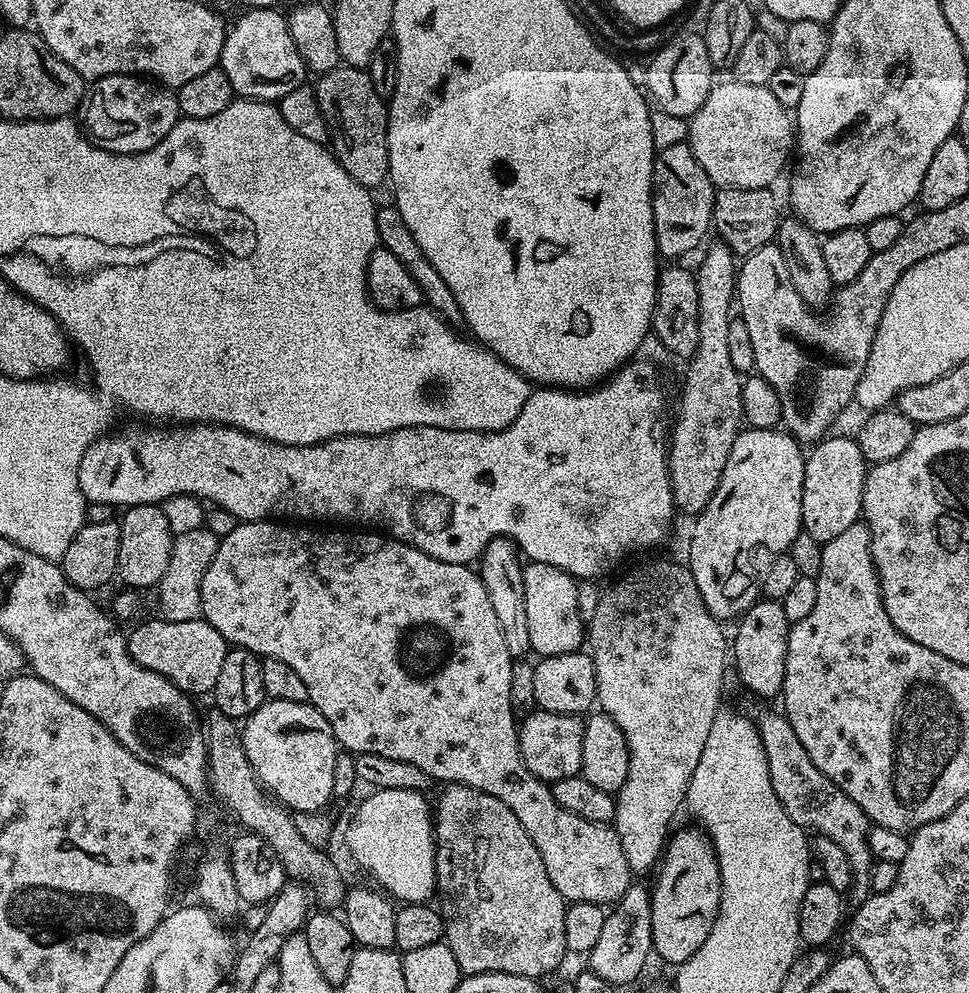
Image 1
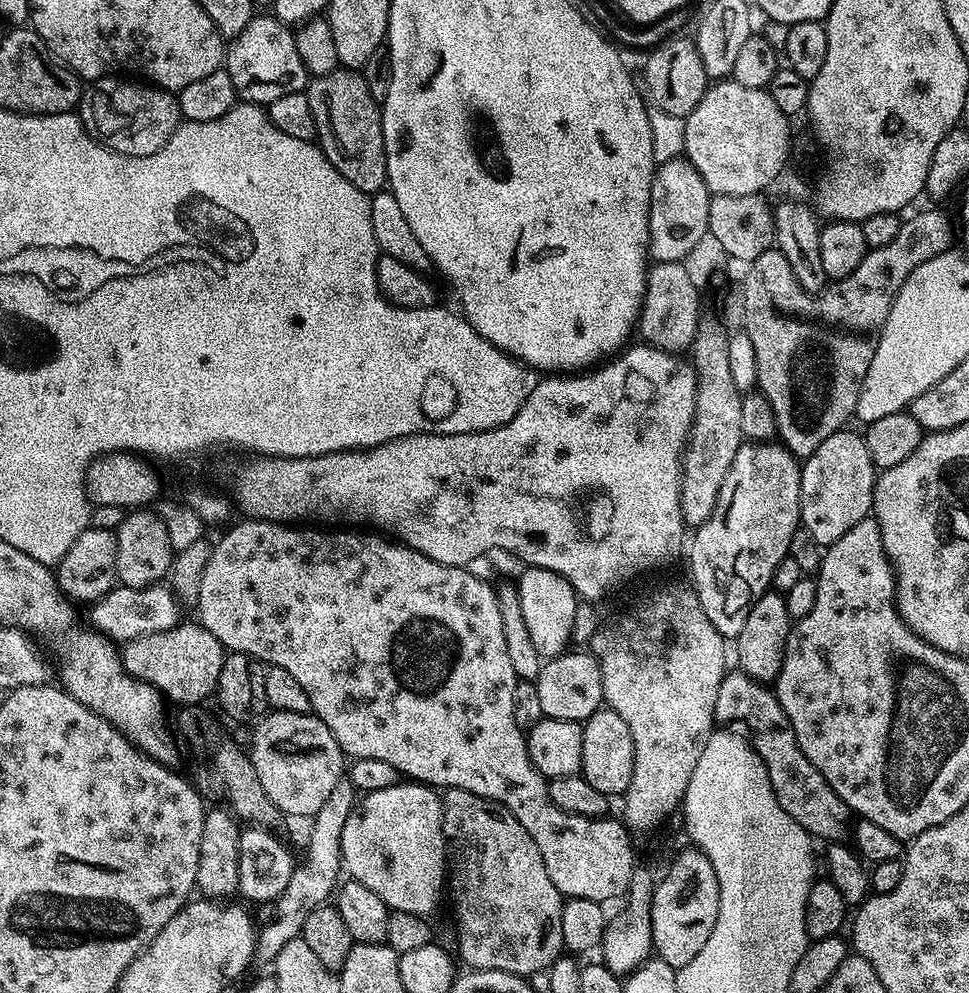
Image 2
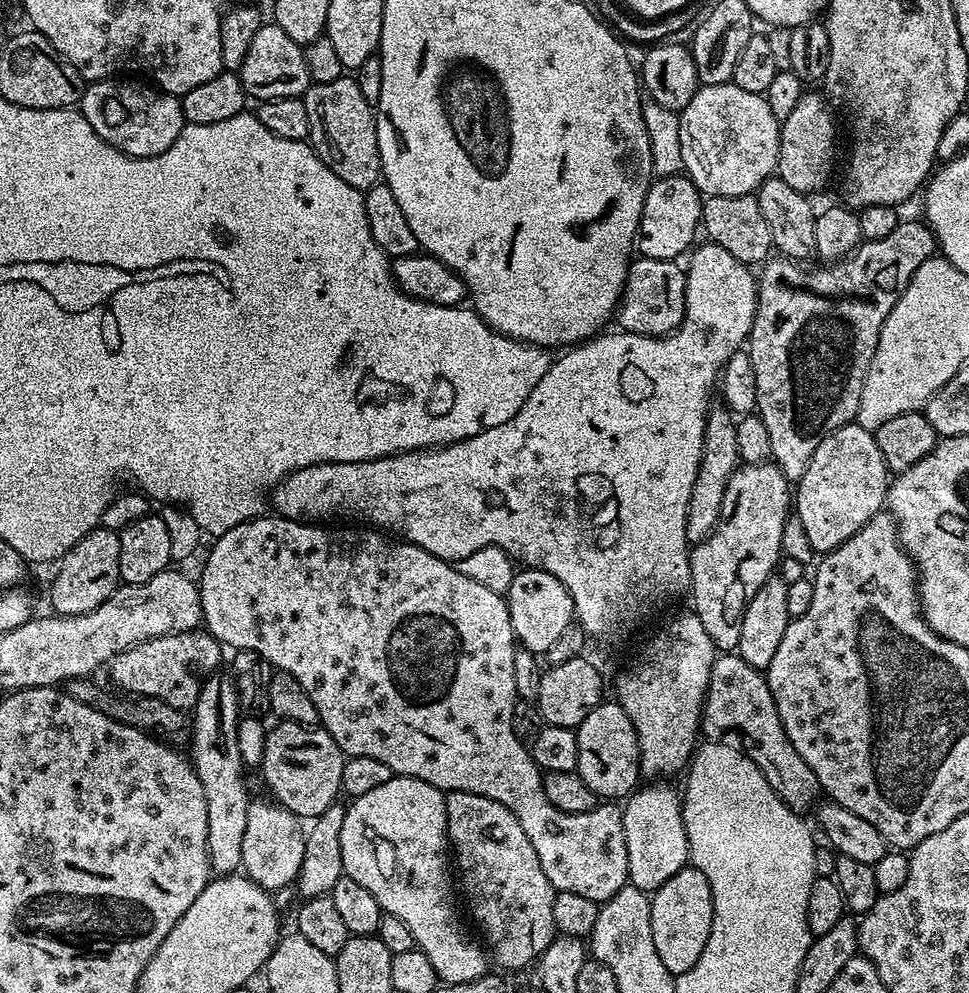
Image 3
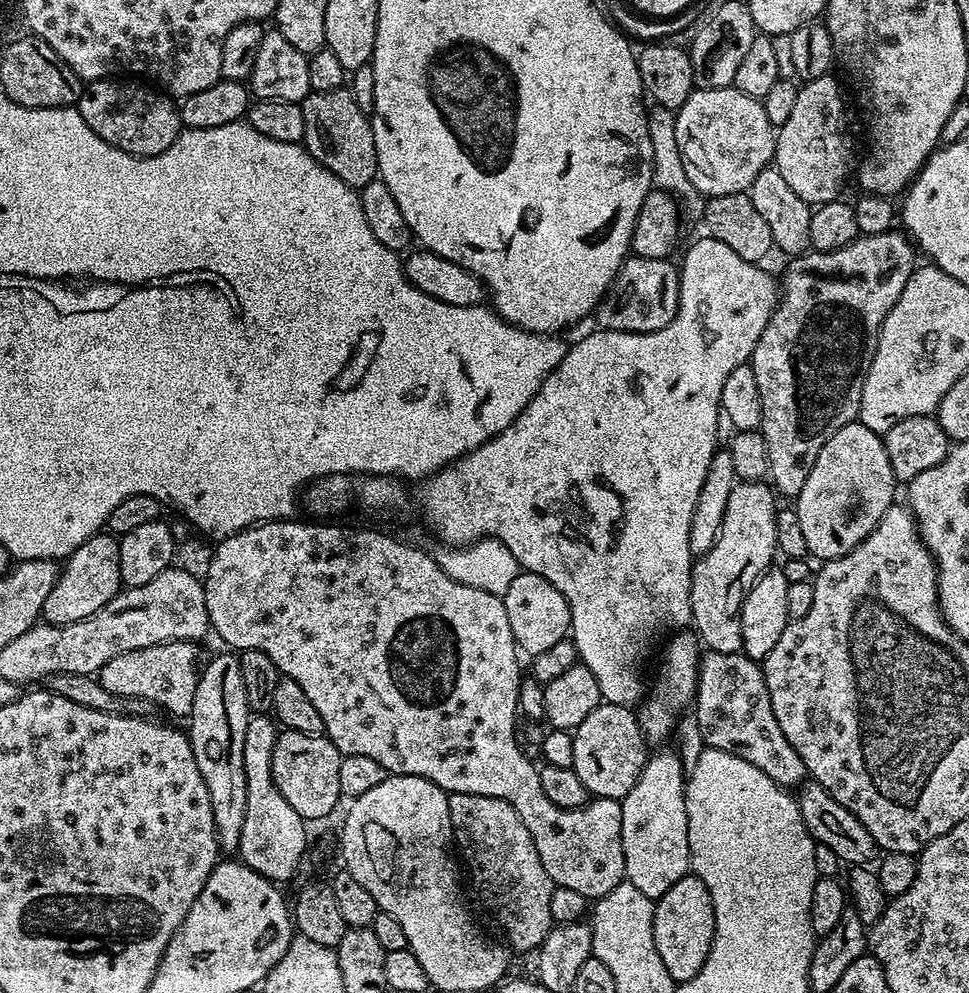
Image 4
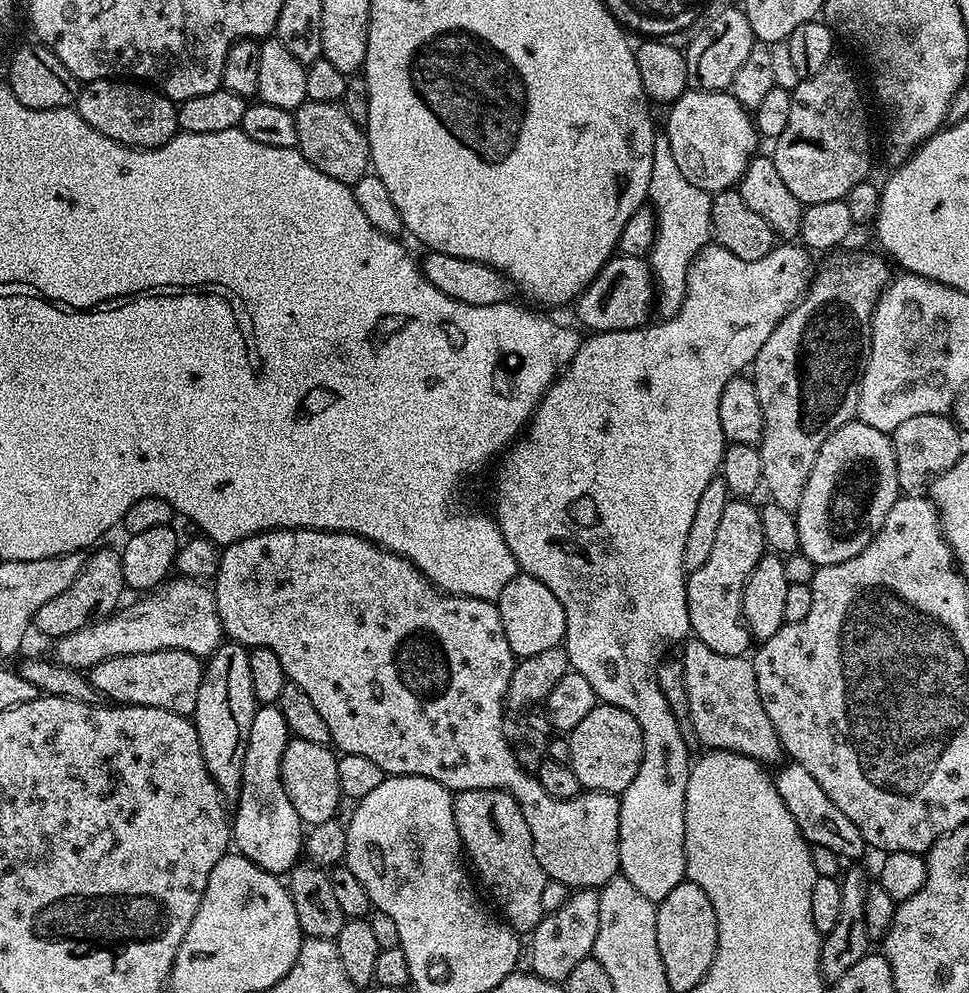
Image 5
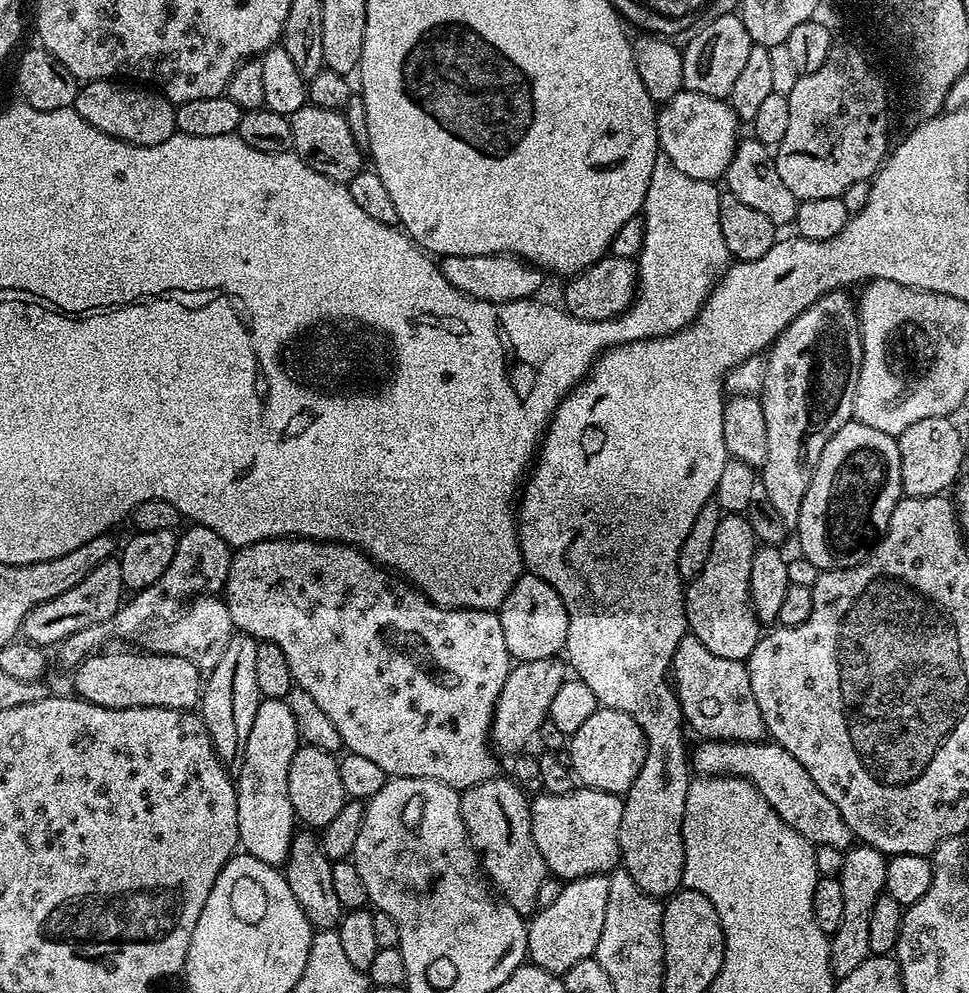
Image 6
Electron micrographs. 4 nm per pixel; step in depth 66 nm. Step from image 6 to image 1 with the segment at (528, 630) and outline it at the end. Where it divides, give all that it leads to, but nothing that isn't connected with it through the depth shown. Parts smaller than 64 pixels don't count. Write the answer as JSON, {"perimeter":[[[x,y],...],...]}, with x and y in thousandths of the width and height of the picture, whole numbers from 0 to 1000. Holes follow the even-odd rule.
{"perimeter":[[[563,566],[541,568],[543,627],[547,633],[547,654],[554,662],[593,657],[604,648],[605,628],[598,621],[595,587],[595,581],[576,570]]]}

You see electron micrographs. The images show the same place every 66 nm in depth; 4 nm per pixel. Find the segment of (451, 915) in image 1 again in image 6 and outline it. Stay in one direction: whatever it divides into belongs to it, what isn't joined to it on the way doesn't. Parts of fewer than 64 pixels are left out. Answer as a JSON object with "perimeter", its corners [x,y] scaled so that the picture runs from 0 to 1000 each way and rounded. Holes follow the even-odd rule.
{"perimeter":[[[509,783],[475,798],[477,828],[495,873],[510,891],[511,897],[523,910],[530,912],[530,916],[549,920],[554,917],[555,895],[568,879],[559,860],[555,860],[555,852],[551,852],[546,803],[529,784],[516,784]]]}

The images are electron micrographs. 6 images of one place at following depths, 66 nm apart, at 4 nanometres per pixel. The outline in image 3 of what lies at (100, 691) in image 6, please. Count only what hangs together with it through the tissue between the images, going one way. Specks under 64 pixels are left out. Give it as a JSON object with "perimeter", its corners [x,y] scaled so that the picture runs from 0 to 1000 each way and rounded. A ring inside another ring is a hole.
{"perimeter":[[[213,634],[181,636],[135,649],[129,657],[123,657],[111,666],[109,678],[125,698],[163,703],[175,711],[198,715],[212,684],[226,674],[223,672],[227,669],[227,656],[227,646]]]}

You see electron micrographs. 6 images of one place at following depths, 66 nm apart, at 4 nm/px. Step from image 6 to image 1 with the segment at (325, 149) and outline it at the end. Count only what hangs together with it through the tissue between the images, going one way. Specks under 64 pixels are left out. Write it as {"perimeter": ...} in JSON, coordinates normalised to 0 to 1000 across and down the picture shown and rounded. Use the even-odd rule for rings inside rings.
{"perimeter":[[[352,66],[333,74],[324,88],[332,119],[336,119],[338,140],[347,162],[374,188],[388,191],[401,180],[400,175],[400,106],[386,91],[382,75],[374,68]]]}

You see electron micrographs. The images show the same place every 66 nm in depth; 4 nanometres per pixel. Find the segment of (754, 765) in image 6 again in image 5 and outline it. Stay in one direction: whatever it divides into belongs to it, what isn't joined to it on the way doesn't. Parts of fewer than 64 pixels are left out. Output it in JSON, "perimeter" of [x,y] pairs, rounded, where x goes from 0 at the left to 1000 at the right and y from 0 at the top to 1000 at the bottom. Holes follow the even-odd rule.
{"perimeter":[[[816,767],[810,770],[805,778],[800,779],[799,789],[807,808],[811,808],[811,816],[815,816],[819,828],[824,828],[824,836],[831,846],[838,852],[852,852],[872,867],[886,867],[883,865],[894,858],[894,851],[885,832],[881,832],[881,828],[877,828],[877,824],[873,824],[873,820],[869,820],[869,816],[865,816],[857,804],[852,804],[852,796],[848,796],[848,792],[844,792],[844,788],[840,788],[840,783],[828,775],[828,771]]]}

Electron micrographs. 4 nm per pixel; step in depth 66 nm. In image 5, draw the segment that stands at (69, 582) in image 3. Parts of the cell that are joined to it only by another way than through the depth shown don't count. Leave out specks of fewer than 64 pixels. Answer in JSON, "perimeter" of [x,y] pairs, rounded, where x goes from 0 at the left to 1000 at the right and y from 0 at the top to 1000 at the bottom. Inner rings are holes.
{"perimeter":[[[119,551],[102,552],[94,557],[96,560],[92,559],[88,563],[87,573],[80,578],[80,582],[76,582],[72,592],[64,594],[60,602],[47,606],[47,610],[39,614],[35,625],[36,635],[41,635],[45,640],[54,640],[53,642],[76,638],[76,634],[88,632],[96,624],[105,624],[125,611],[124,599],[130,596],[126,582],[126,562]]]}

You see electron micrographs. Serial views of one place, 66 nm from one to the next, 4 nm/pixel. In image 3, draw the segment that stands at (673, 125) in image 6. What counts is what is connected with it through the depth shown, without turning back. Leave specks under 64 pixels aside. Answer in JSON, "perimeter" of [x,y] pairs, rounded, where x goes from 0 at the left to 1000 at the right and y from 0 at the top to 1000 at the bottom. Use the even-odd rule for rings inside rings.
{"perimeter":[[[754,83],[728,85],[719,89],[716,99],[712,99],[712,103],[701,114],[700,143],[706,173],[728,198],[775,197],[801,173],[807,122],[799,119],[799,111],[795,111],[792,96],[766,91],[766,87]]]}

